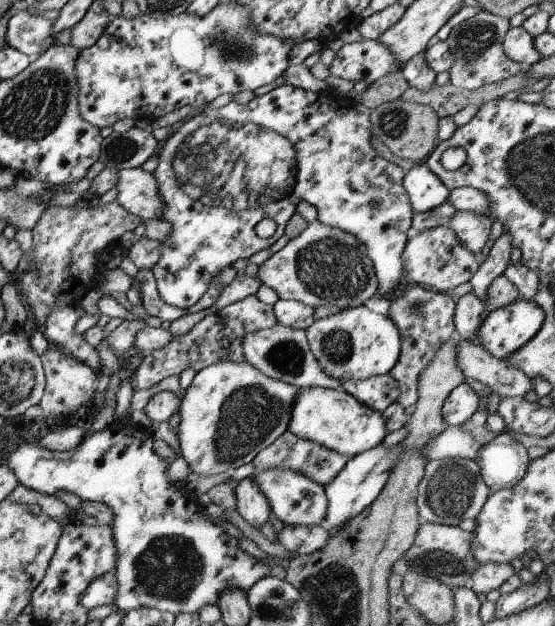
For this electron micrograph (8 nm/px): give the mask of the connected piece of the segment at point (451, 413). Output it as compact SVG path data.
M462 382L442 403L441 415L446 426L459 426L478 410L479 396L467 383Z

